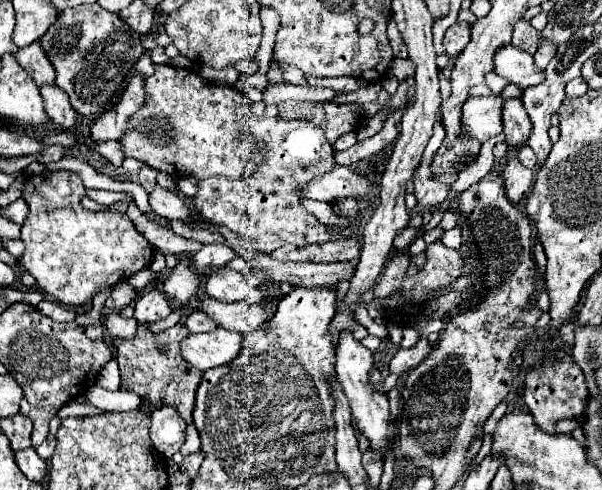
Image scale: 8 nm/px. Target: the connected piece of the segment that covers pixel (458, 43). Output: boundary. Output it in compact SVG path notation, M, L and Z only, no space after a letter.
M457 21L455 25L451 25L447 29L443 45L445 45L449 57L457 57L463 51L463 47L469 43L469 31L471 31L471 27L461 21Z

